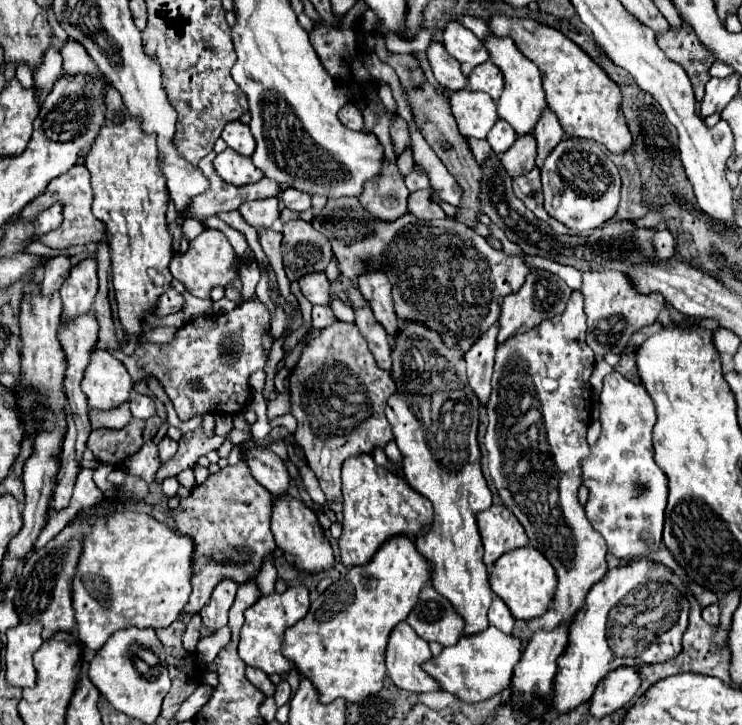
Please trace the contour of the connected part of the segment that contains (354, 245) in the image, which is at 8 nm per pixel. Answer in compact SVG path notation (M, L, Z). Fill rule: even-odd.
M338 198L328 200L326 206L316 214L312 226L322 232L334 250L334 256L338 260L340 276L350 280L352 284L358 282L358 278L372 270L386 272L390 284L392 284L392 300L394 300L394 312L398 320L402 322L420 322L426 324L426 328L434 328L440 332L446 346L458 344L462 354L470 350L470 344L486 332L492 324L498 320L498 302L504 300L504 296L514 294L522 288L526 276L532 272L522 256L510 256L504 250L492 248L486 238L470 230L468 226L454 222L454 220L418 220L416 216L404 214L398 220L378 220L376 216L370 216L358 198Z

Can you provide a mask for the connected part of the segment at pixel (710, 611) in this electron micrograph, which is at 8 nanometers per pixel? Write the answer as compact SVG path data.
M710 604L710 606L702 608L702 618L704 618L708 624L716 626L718 620L720 620L720 608L718 608L718 604Z

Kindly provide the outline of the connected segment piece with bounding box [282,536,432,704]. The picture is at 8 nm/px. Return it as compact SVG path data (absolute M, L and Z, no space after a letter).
M394 536L390 538L370 560L370 564L354 566L348 570L338 584L330 584L310 606L308 614L292 628L284 632L282 640L282 654L292 662L298 674L310 680L320 696L322 704L330 704L336 698L344 698L346 702L354 704L360 702L376 692L382 690L386 666L384 666L384 650L392 628L406 620L414 604L418 602L418 594L422 584L430 582L432 568L416 550L412 538L408 536Z

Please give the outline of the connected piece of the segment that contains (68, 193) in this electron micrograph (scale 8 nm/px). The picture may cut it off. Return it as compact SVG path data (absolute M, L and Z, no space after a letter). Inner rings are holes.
M76 164L74 168L70 168L70 172L54 178L46 192L38 198L34 198L34 202L30 202L22 212L20 216L24 220L32 220L34 216L38 216L42 210L46 210L50 204L54 204L56 200L64 202L64 222L58 226L58 238L52 238L50 234L42 236L40 242L54 248L54 250L62 250L62 248L70 248L70 246L76 246L76 244L88 244L88 242L100 242L104 236L106 236L106 228L104 224L92 214L92 188L90 188L90 174L86 170L84 164Z

